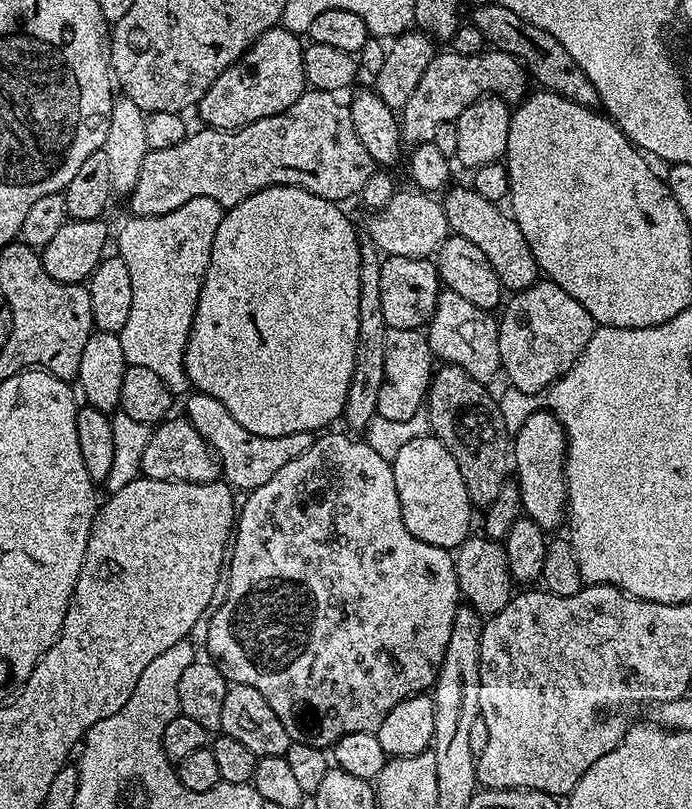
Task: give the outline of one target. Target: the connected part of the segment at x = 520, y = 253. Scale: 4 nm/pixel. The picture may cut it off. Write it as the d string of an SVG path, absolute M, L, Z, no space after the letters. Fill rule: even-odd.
M449 187L443 193L442 203L448 227L453 233L474 242L486 258L490 258L490 266L494 266L494 274L498 274L500 285L509 293L521 292L536 283L541 275L534 254L522 238L522 230L518 230L518 222L501 205L482 198L472 187Z

